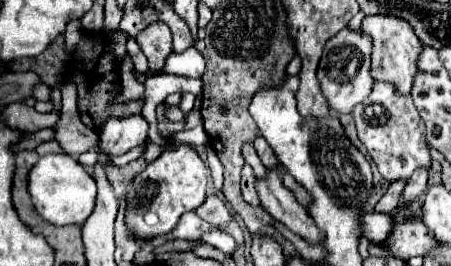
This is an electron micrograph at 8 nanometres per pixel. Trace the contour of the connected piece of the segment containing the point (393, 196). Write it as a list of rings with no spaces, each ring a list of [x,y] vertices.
[[[394,182],[394,184],[390,184],[390,188],[388,188],[388,192],[380,198],[380,202],[376,204],[376,212],[392,212],[396,206],[398,206],[398,202],[400,202],[400,198],[402,198],[402,188],[406,186],[406,182]]]

